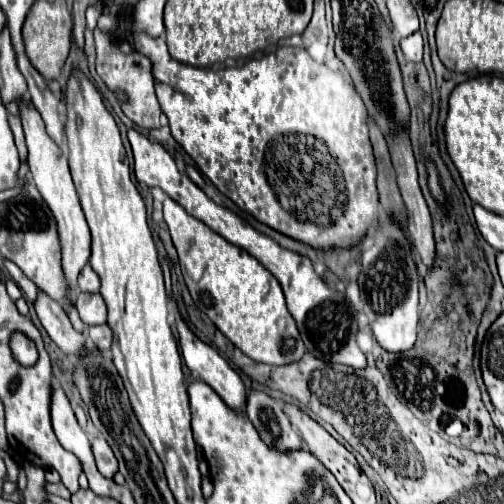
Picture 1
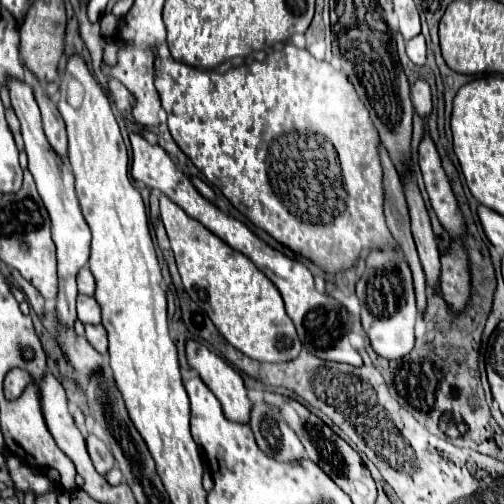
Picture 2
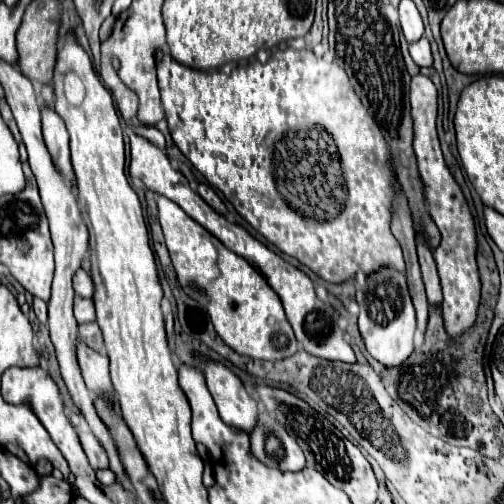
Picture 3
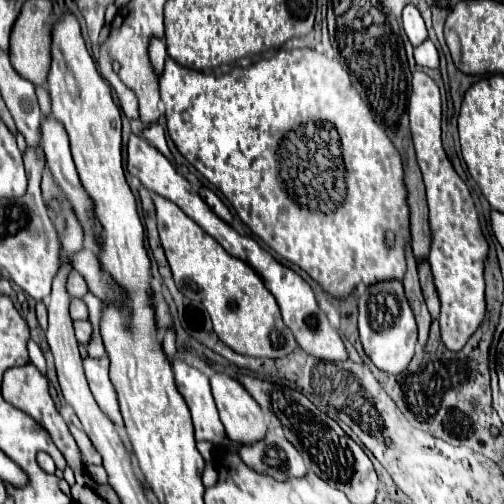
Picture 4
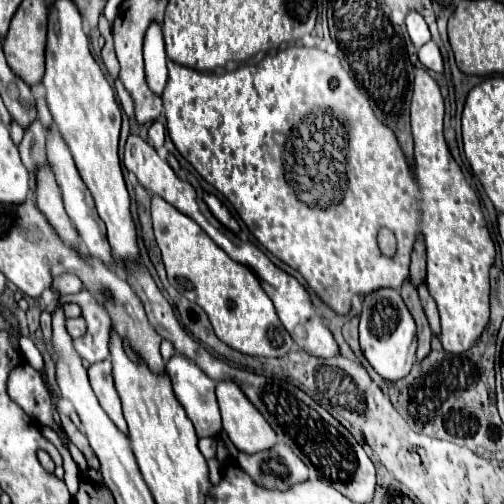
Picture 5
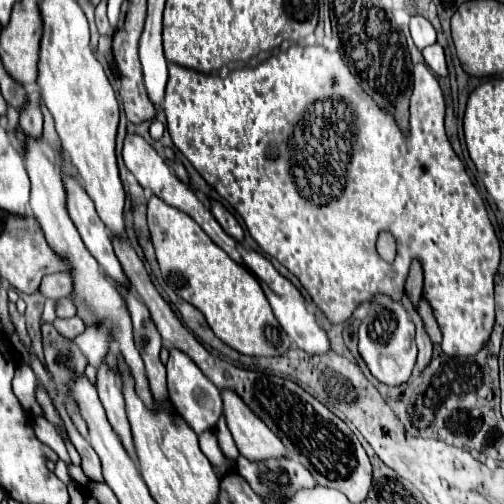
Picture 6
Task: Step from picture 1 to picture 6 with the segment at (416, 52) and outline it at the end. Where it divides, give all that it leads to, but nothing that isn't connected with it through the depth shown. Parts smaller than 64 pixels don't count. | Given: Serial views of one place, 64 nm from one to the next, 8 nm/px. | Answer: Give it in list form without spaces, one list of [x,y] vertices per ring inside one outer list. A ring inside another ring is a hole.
[[[432,44],[428,48],[422,50],[426,64],[438,74],[438,76],[448,76],[448,66],[446,66],[446,58],[444,58],[444,50],[440,44]]]

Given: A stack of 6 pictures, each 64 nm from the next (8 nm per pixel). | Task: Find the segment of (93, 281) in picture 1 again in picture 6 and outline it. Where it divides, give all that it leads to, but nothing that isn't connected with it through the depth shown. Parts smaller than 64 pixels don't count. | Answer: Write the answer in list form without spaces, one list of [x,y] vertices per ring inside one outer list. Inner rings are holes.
[[[64,272],[44,276],[44,280],[40,282],[40,292],[42,292],[46,298],[52,298],[52,300],[66,298],[66,296],[70,296],[70,292],[72,292],[72,280],[70,280],[70,276],[64,274]]]

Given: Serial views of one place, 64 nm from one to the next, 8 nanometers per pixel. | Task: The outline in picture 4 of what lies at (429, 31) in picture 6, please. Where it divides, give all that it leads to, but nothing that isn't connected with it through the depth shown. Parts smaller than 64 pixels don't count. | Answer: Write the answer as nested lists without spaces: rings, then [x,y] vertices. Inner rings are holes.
[[[412,4],[404,8],[404,12],[402,12],[402,22],[404,22],[404,30],[406,30],[410,42],[414,44],[414,48],[420,46],[420,44],[428,38],[428,32],[426,32],[424,20],[422,20],[418,8],[414,8]]]

